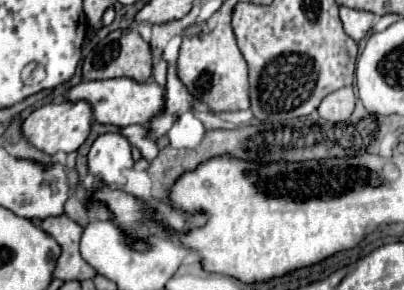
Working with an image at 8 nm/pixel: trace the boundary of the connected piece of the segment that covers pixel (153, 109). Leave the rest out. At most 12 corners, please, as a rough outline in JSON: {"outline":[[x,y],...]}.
{"outline":[[132,79],[82,81],[104,125],[148,125],[164,111],[164,87]]}

